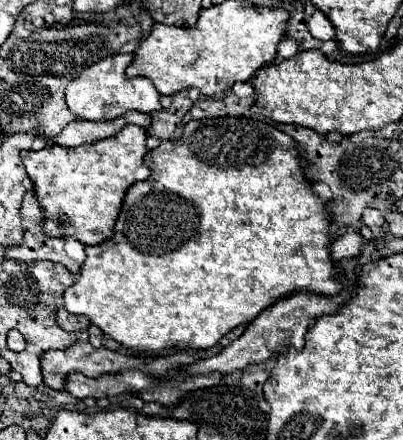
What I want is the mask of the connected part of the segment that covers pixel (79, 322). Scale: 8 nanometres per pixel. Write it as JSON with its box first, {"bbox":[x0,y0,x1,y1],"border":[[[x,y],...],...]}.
{"bbox":[57,307,91,333],"border":[[[63,307],[57,309],[57,325],[63,329],[63,331],[69,331],[69,333],[81,333],[81,331],[87,331],[87,327],[91,325],[87,321],[87,317],[81,317],[81,315],[71,315],[67,313]]]}

